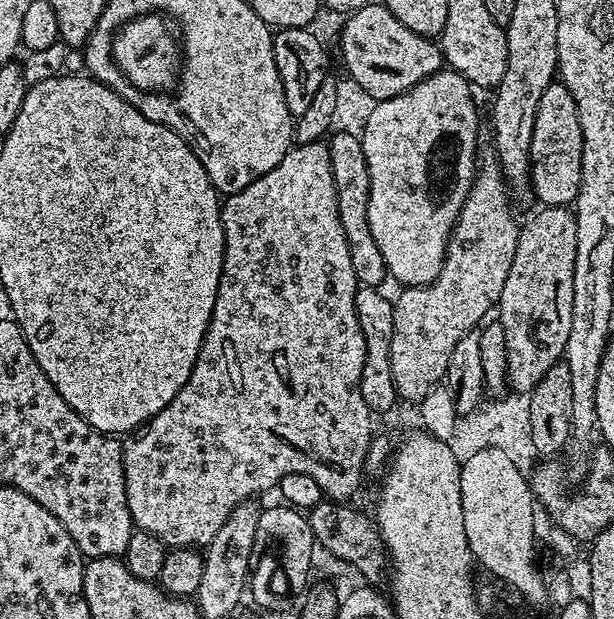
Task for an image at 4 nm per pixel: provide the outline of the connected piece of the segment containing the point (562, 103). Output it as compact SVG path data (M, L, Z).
M552 83L549 87L545 87L545 95L541 95L541 103L537 103L537 119L533 123L533 143L531 144L531 188L533 190L534 200L539 200L538 203L543 207L550 207L553 205L562 205L564 207L570 206L574 202L575 196L579 194L579 188L581 187L581 155L583 154L583 136L581 135L581 123L579 122L579 116L577 115L577 103L573 99L573 95L569 92L565 86L561 83Z

